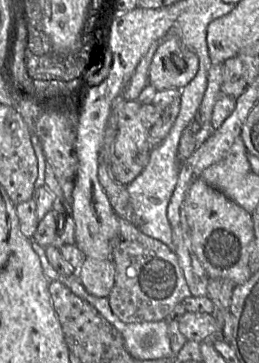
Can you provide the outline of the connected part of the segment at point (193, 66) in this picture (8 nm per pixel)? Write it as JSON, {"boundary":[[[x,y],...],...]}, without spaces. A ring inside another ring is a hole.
{"boundary":[[[167,35],[159,44],[151,61],[149,84],[162,91],[183,89],[197,74],[199,57],[177,35]]]}

